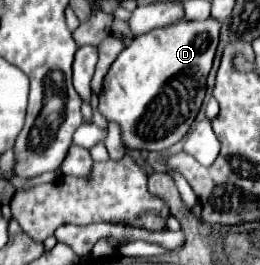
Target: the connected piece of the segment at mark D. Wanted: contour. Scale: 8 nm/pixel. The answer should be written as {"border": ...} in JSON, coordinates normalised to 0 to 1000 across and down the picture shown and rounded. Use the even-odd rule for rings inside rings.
{"border":[[[688,75],[681,91],[588,106],[527,136],[435,234],[404,287],[396,355],[381,370],[381,415],[396,445],[442,453],[473,483],[473,528],[488,566],[642,566],[665,558],[742,468],[796,340],[796,287],[819,249],[819,219],[842,166],[850,83],[796,75]]]}

